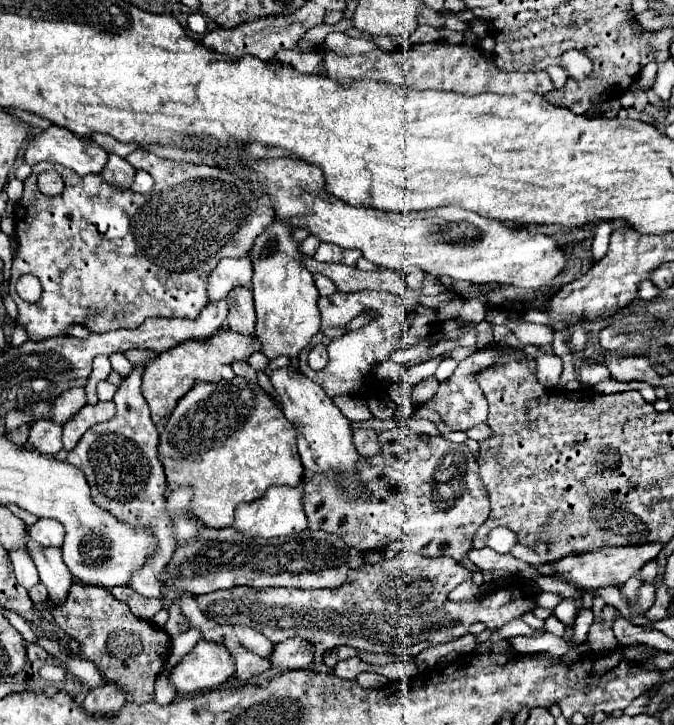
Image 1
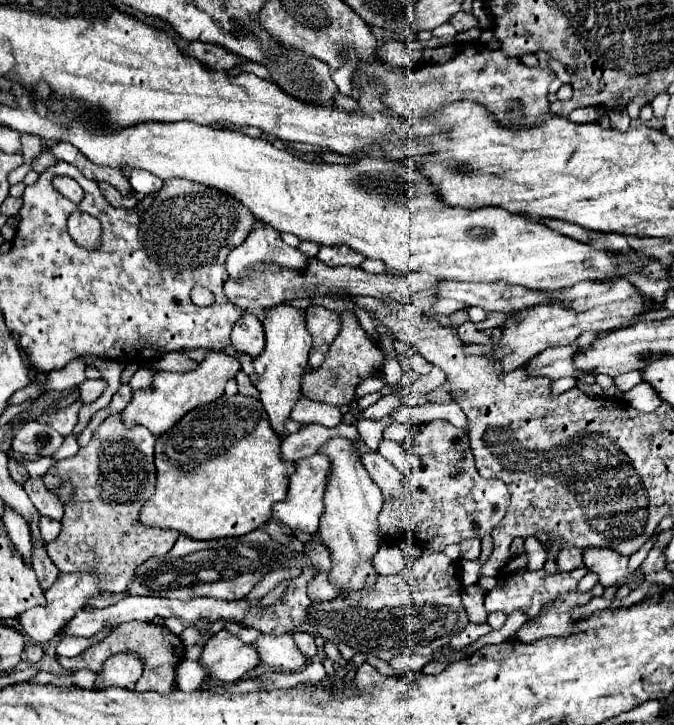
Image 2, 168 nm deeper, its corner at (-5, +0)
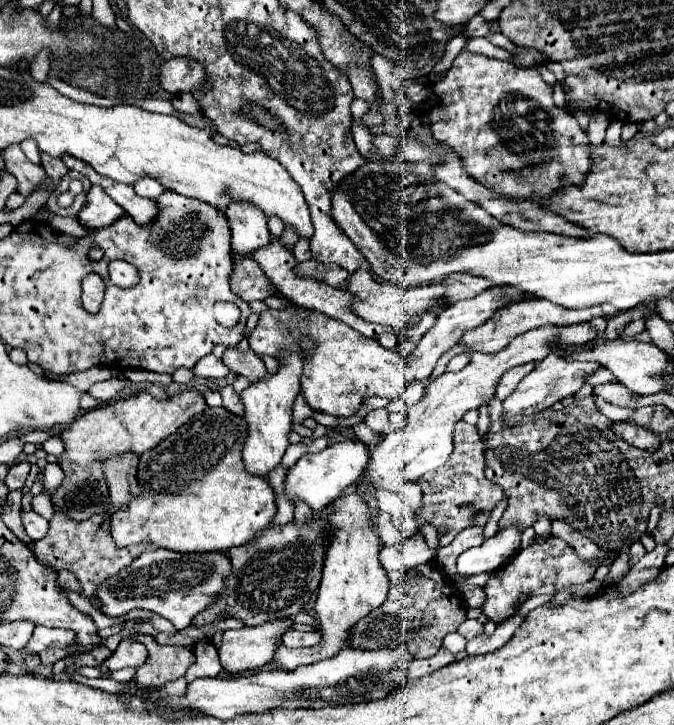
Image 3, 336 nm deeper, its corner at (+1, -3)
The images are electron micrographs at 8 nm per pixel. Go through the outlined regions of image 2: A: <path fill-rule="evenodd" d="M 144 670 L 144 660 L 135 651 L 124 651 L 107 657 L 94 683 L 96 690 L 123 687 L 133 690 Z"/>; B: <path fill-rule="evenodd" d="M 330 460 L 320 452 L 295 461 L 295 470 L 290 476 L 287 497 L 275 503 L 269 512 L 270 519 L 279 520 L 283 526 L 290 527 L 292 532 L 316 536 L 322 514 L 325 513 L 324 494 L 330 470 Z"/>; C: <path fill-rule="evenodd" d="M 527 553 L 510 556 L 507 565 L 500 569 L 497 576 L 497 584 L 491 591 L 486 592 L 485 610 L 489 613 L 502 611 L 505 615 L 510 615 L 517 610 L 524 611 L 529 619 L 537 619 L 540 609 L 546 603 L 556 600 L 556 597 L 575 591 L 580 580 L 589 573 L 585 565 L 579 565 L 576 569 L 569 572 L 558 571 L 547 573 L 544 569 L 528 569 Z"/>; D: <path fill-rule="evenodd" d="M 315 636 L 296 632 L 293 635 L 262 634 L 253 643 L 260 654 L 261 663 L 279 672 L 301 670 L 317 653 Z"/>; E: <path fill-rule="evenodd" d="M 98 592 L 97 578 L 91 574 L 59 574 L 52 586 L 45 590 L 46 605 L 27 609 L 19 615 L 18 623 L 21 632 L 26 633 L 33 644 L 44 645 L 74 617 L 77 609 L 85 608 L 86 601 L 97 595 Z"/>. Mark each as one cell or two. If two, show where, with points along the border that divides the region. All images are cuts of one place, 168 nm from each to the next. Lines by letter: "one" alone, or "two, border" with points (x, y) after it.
A: one
B: one
C: one
D: two, border (291, 635), (295, 645), (310, 660)
E: one

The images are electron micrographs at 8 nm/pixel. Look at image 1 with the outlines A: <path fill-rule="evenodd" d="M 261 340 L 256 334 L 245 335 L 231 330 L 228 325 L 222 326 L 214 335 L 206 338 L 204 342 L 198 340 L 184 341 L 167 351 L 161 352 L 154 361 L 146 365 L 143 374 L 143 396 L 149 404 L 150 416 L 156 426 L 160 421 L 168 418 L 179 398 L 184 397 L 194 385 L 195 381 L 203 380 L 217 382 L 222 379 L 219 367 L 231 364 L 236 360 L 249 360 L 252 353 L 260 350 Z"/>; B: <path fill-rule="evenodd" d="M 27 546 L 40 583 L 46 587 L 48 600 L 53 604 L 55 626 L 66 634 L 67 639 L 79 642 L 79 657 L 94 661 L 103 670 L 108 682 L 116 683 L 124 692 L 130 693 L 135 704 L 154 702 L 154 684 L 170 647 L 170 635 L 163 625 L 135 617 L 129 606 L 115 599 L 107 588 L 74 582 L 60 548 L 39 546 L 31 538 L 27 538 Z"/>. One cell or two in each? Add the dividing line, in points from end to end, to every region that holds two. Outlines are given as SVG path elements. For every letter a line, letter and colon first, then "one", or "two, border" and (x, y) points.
A: one
B: two, border (74, 582), (69, 588), (65, 602), (60, 607), (53, 608)

